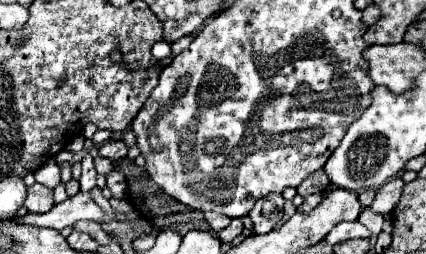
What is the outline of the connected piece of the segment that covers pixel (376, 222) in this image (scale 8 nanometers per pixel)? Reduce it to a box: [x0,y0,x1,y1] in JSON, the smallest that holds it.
[358,208,384,236]

